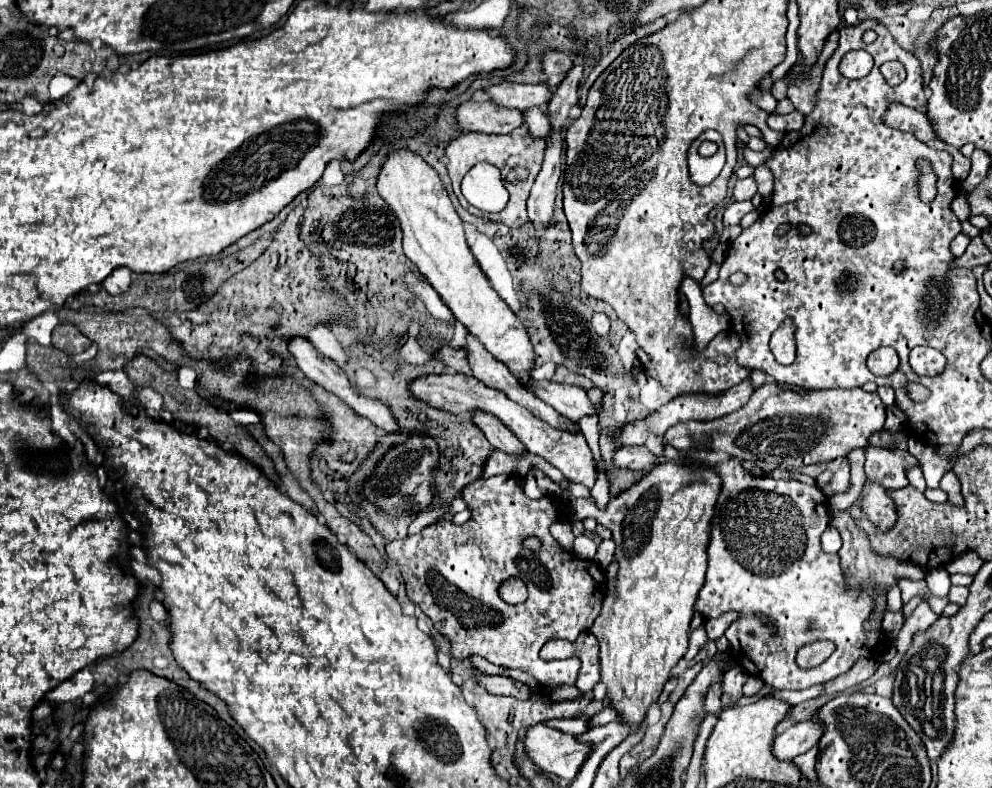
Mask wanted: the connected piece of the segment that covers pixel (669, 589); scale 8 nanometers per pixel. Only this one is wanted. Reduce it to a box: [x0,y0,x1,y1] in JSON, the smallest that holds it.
[572,460,720,728]

